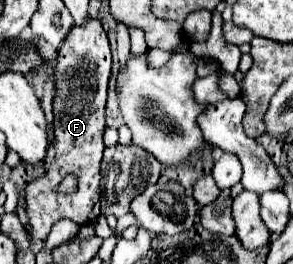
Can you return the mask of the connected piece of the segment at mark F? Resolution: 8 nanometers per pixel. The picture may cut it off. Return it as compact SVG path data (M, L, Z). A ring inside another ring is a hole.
M86 17L84 23L74 25L62 41L54 67L54 147L56 157L50 169L26 183L26 213L32 227L30 239L42 241L50 227L58 219L72 219L78 225L94 223L100 217L100 161L104 153L104 107L110 77L110 45L102 23L94 17ZM66 173L78 177L78 191L72 195L56 195L54 187Z

